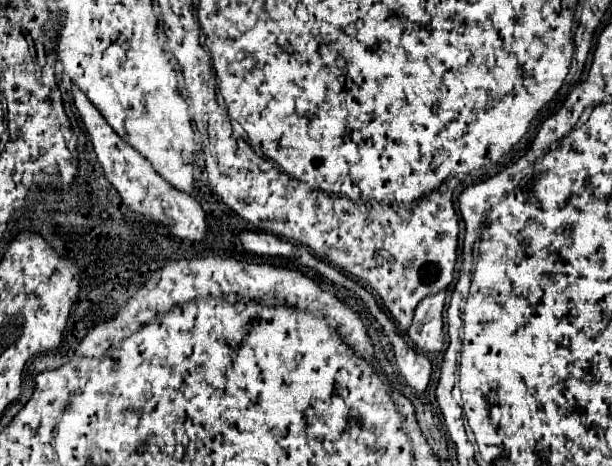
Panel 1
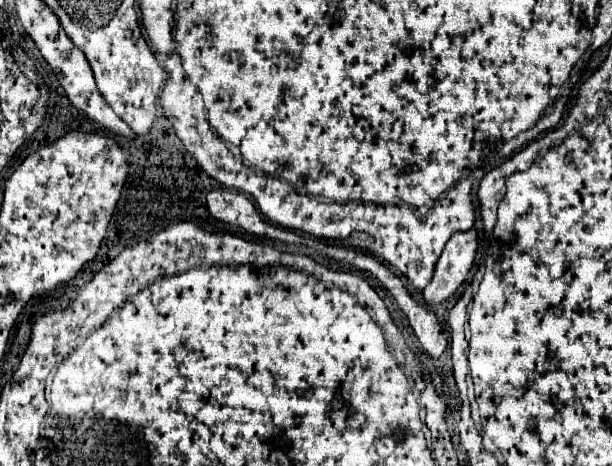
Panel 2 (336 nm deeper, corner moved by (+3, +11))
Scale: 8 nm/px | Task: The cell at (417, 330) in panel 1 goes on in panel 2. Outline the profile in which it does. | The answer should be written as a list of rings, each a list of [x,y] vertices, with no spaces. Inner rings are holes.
[[[475,228],[467,232],[455,232],[455,236],[451,236],[451,240],[443,248],[431,284],[427,284],[427,288],[423,290],[425,304],[435,306],[453,296],[459,290],[459,286],[467,280],[467,274],[475,264],[475,256],[477,256]]]

